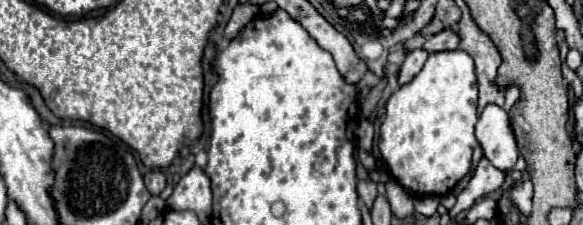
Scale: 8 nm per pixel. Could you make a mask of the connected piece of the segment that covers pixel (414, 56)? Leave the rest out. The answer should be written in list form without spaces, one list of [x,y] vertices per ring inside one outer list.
[[[417,49],[417,51],[409,53],[407,59],[405,59],[405,63],[401,65],[399,85],[407,85],[407,83],[409,83],[409,81],[419,73],[419,71],[421,71],[421,67],[423,67],[425,61],[427,61],[427,57],[429,57],[429,53],[423,51],[423,49]]]

